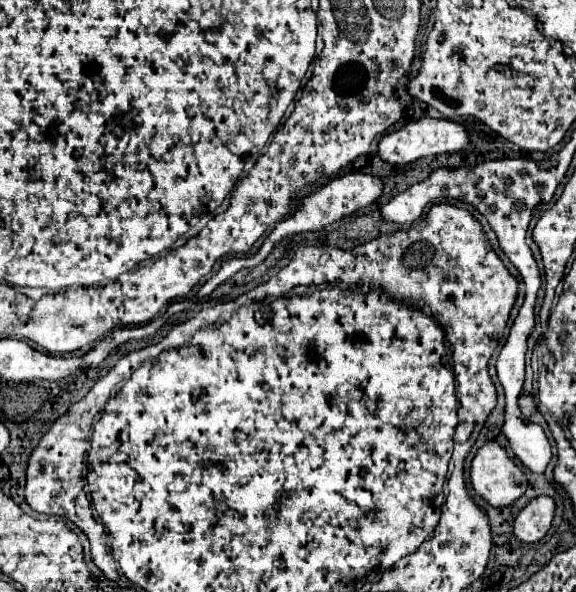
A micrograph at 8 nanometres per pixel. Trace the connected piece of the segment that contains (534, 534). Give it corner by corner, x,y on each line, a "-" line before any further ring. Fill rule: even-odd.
537,496
533,498
521,512
519,516
515,518
515,536
521,540
521,542
539,542
547,530
551,528
551,522
553,522
553,516
555,516
555,500
551,496

